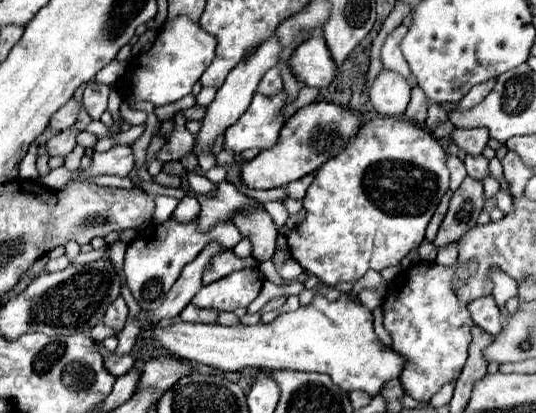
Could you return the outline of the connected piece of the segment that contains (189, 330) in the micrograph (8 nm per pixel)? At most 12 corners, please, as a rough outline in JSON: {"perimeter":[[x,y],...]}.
{"perimeter":[[351,294],[269,324],[175,322],[151,334],[223,372],[325,372],[375,396],[401,354]]}

